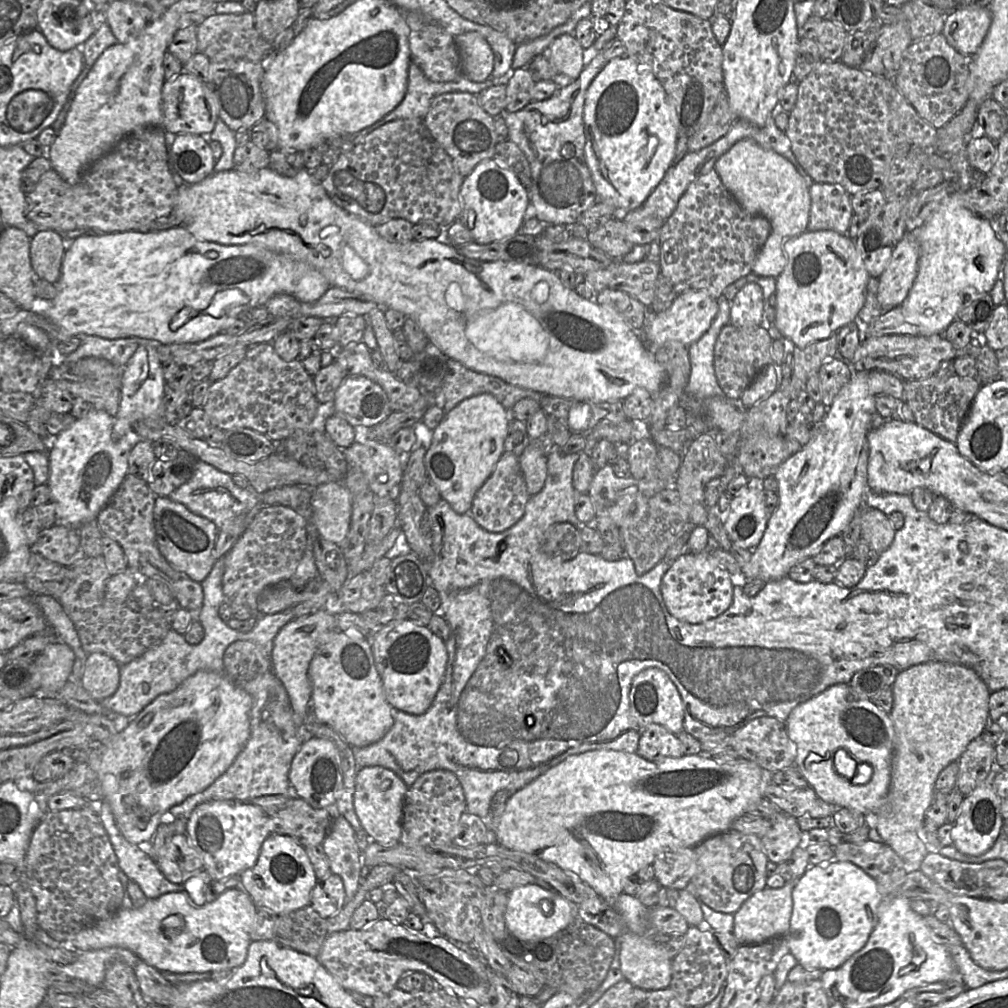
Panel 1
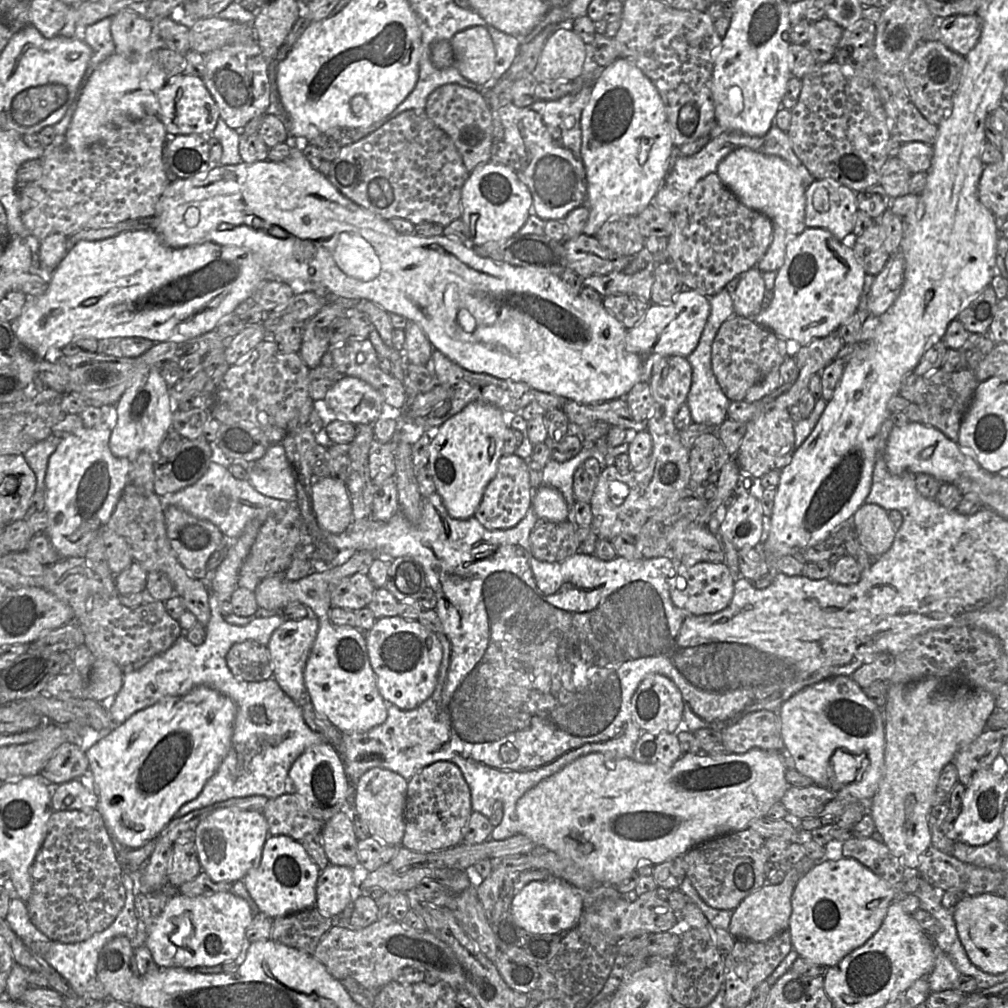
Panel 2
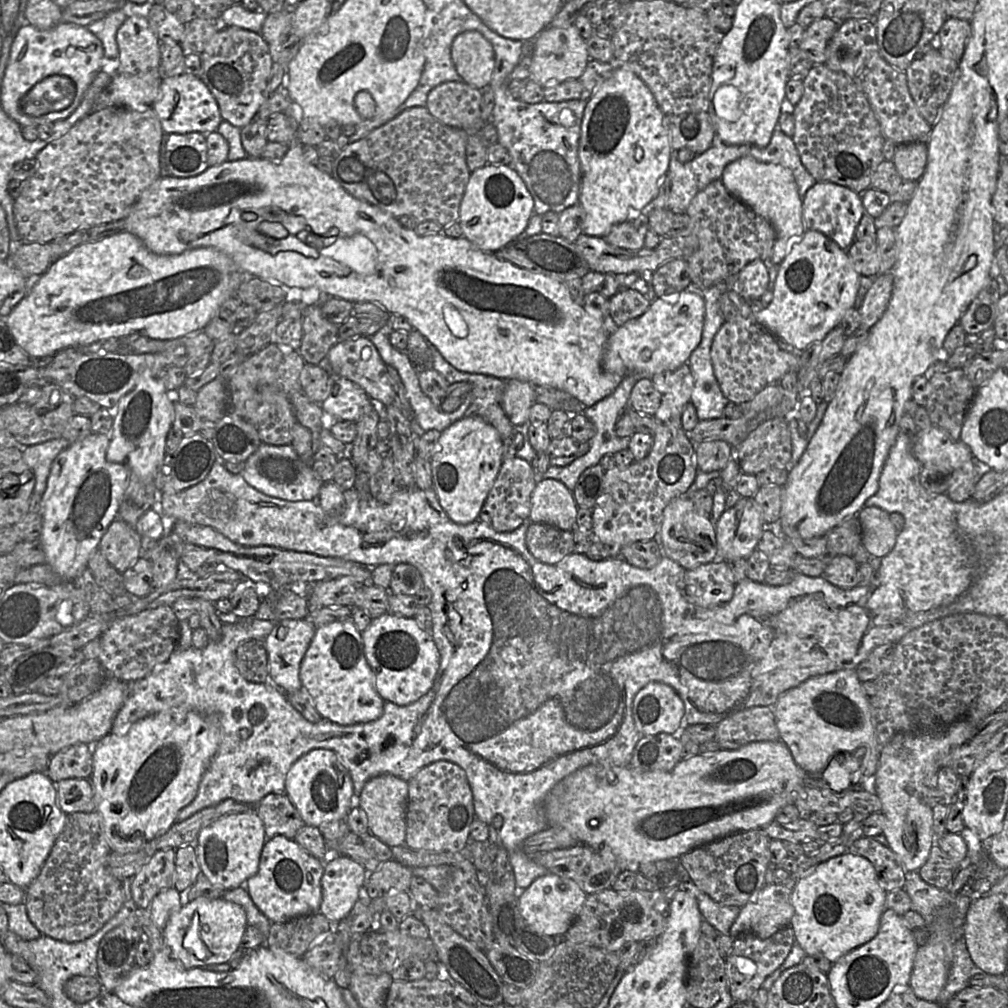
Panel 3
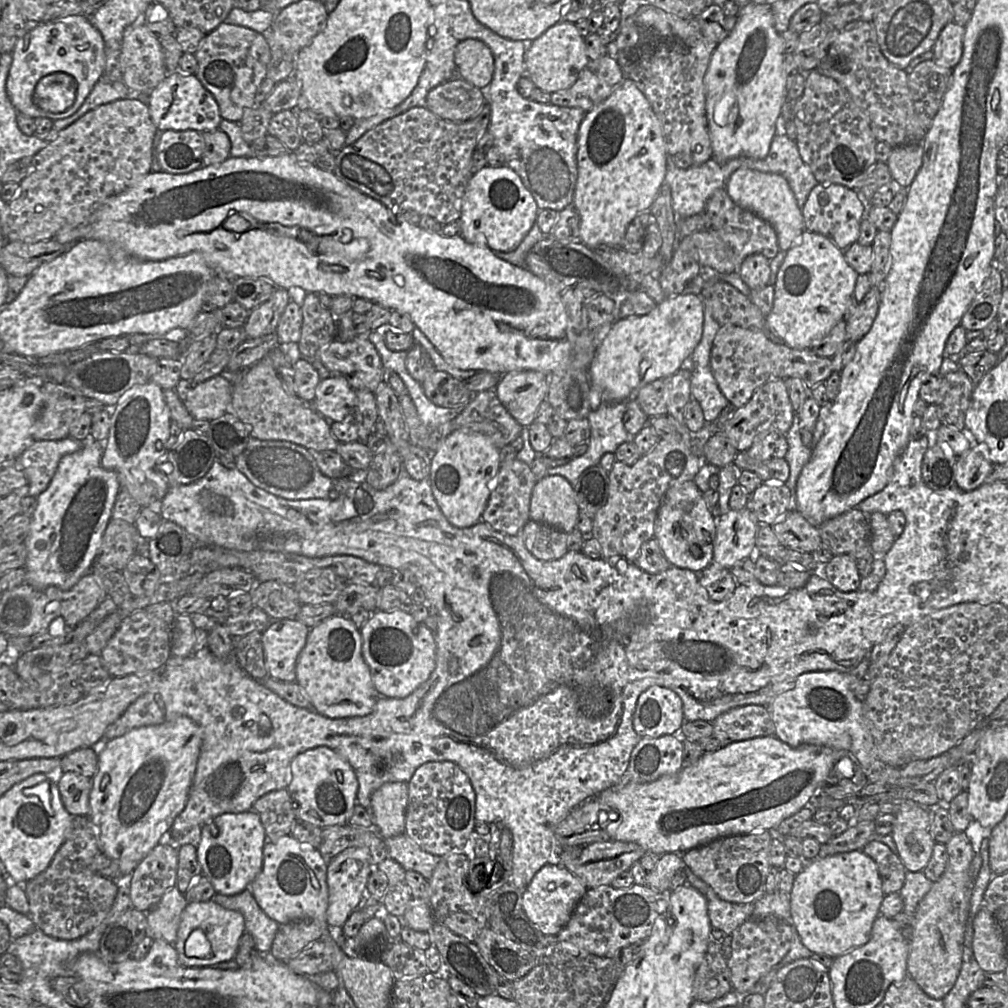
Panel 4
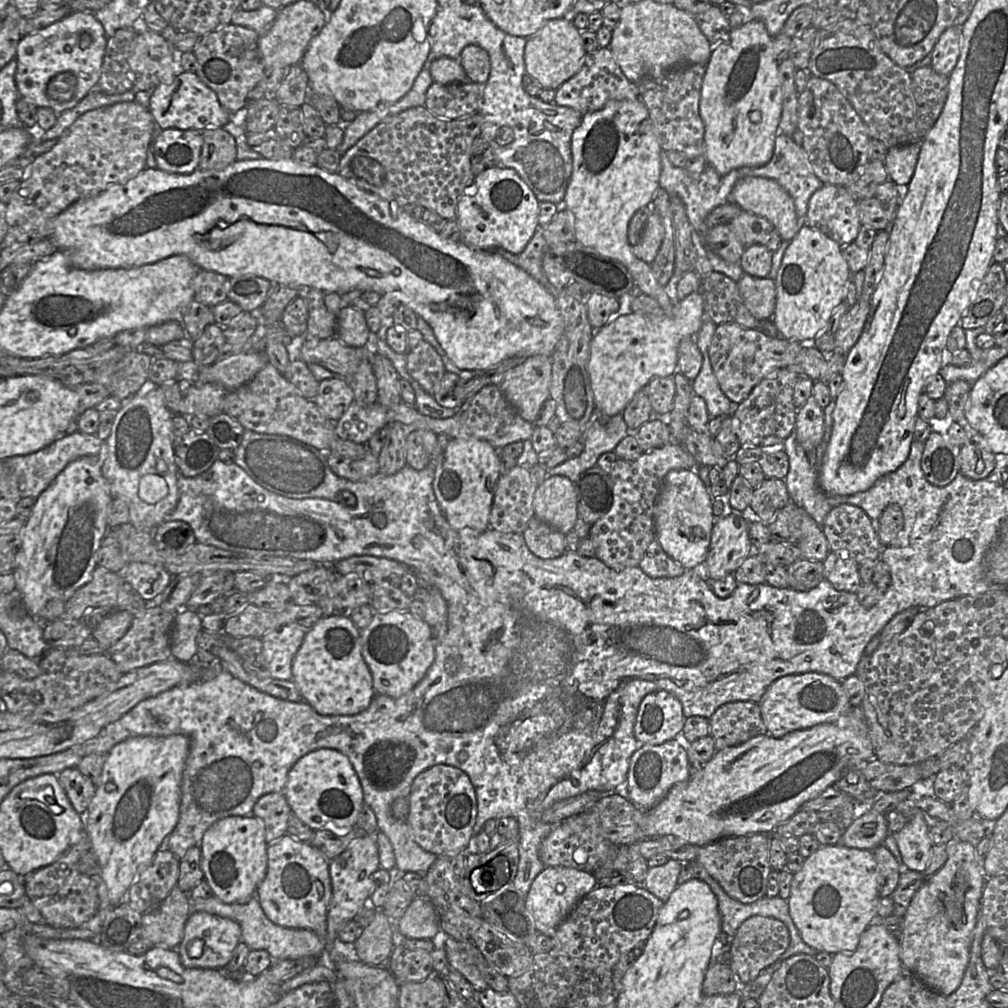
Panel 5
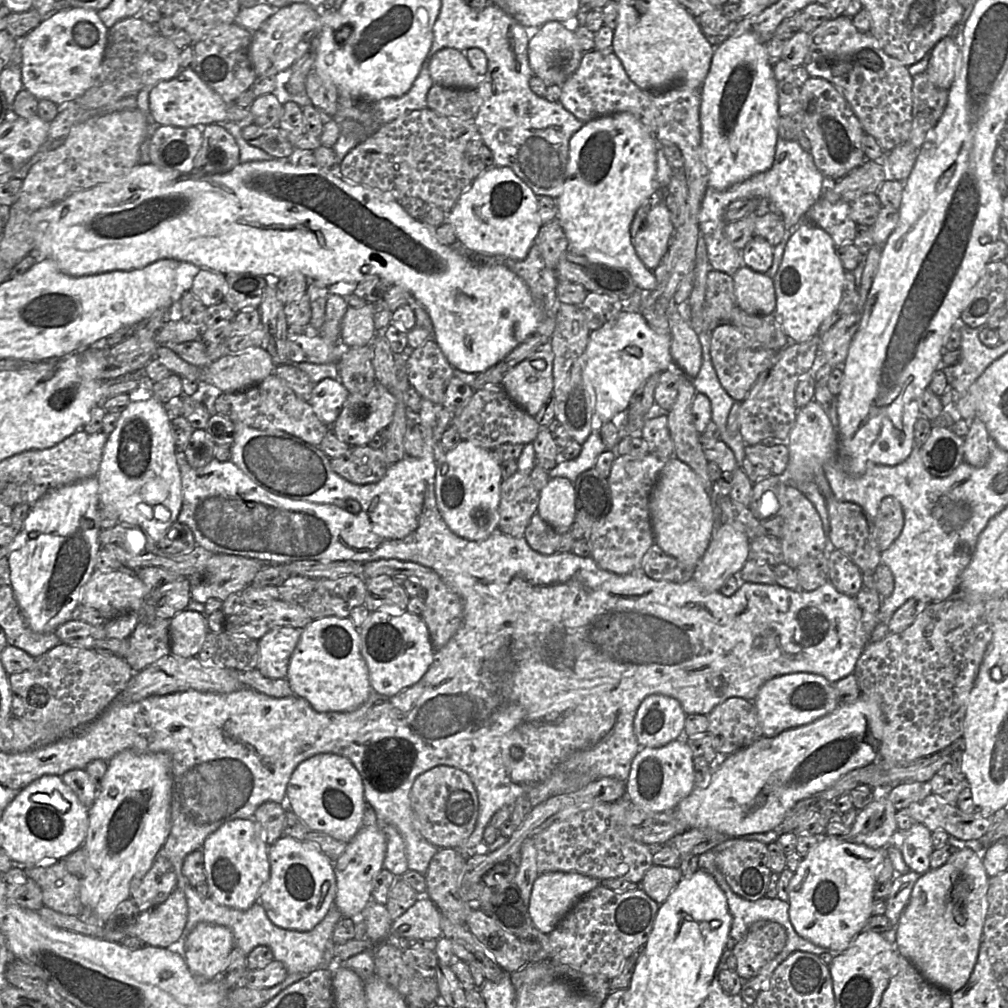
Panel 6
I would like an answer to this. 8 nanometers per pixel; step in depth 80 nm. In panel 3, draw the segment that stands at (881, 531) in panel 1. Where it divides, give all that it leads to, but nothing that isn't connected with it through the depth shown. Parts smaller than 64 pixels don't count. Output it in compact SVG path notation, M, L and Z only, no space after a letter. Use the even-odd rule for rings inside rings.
M864 506L857 518L861 527L862 545L875 558L883 558L895 546L897 531L889 513L877 506Z

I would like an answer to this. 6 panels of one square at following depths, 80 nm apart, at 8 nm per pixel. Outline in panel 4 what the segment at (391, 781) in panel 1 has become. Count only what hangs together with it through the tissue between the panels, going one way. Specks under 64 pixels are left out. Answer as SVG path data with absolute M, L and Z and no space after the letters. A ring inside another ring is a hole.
M388 782L371 796L373 826L383 838L405 833L408 805L408 785L404 782Z

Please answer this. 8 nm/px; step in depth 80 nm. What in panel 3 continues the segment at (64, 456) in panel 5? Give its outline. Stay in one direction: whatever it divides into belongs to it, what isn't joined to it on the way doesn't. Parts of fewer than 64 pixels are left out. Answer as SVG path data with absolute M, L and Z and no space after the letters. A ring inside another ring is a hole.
M57 438L22 447L23 460L35 477L34 494L42 495L44 493L53 460L69 445L70 442L66 439Z

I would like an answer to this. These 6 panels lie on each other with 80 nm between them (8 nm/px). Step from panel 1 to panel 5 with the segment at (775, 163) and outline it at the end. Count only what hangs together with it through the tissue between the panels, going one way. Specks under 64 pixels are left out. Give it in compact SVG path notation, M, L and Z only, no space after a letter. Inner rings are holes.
M743 177L734 185L731 200L742 210L769 220L782 240L791 241L801 228L792 197L774 180Z

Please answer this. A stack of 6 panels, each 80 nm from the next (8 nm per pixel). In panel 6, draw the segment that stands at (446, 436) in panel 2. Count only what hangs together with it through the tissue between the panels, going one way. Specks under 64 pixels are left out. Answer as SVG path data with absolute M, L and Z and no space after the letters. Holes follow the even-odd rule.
M462 440L448 450L444 463L438 463L435 476L435 496L438 510L449 529L459 537L470 541L488 538L498 529L500 464L490 450Z

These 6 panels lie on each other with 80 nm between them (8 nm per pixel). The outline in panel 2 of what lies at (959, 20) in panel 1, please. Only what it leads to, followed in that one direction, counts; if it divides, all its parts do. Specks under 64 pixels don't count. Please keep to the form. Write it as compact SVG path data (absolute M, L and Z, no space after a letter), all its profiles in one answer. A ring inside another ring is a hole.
M977 14L949 16L939 20L939 31L940 41L965 57L980 38L982 20Z

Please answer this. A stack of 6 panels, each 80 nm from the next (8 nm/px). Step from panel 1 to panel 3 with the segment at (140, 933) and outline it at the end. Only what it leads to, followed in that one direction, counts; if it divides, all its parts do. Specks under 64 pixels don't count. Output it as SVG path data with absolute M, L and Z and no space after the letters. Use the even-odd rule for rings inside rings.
M197 898L183 905L167 921L162 935L171 958L183 968L201 968L227 963L240 948L247 928L245 911L241 906L222 898Z

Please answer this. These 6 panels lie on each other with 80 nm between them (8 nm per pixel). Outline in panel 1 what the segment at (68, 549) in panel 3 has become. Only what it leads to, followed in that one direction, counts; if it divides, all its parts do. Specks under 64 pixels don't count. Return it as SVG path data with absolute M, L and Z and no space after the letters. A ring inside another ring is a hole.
M92 408L85 417L76 419L68 428L62 430L49 445L47 485L51 492L50 501L55 503L56 525L79 527L96 519L127 475L129 452L140 440L145 439L142 439L131 428L123 438L116 441L112 436L113 424L114 418L106 411Z

